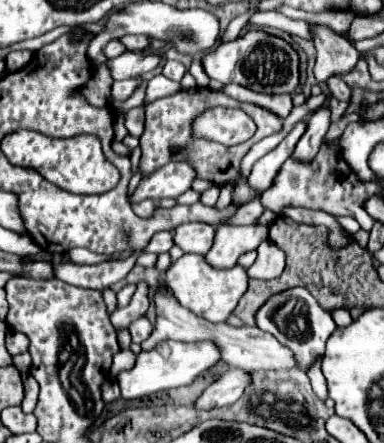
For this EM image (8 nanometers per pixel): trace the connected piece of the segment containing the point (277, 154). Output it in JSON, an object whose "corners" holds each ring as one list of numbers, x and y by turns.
{"corners":[[298,122,298,124,294,126,294,130,292,130,276,148,268,152,266,156,262,156,260,160,256,160,256,164,254,164,254,168,252,168,252,174,248,176,248,186,250,186,256,194,262,194,262,192,270,186,270,182,274,180,276,170,282,166,282,162,284,162,288,156,292,155,296,142,298,142,300,136,304,134,304,130,306,130,306,124,304,124,304,122]]}

